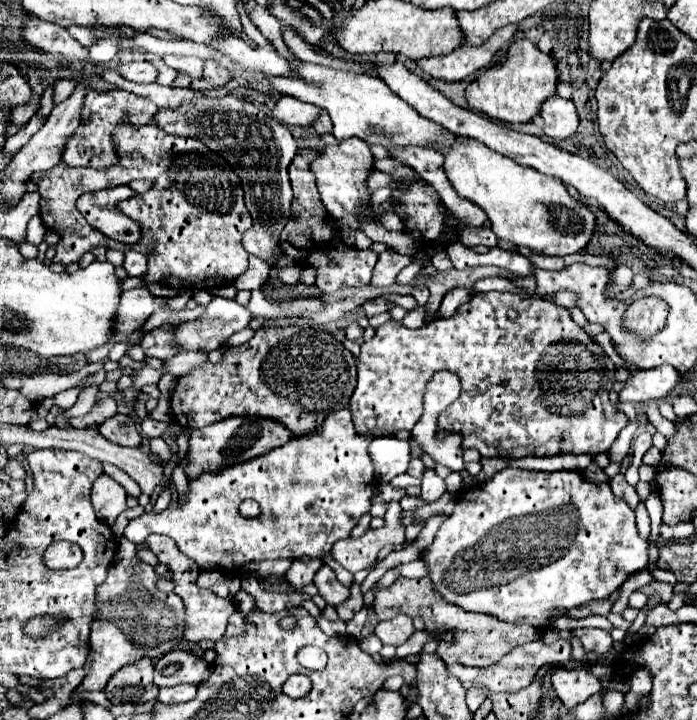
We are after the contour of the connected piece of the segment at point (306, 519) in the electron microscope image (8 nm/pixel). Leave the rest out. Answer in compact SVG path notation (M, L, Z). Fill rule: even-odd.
M341 408L333 414L329 414L325 418L325 422L315 430L315 432L309 432L309 434L303 434L303 436L293 436L287 444L283 444L281 448L275 448L267 454L261 454L257 458L251 458L243 464L235 464L235 466L227 466L227 468L221 468L219 472L203 472L201 476L197 476L195 480L189 482L187 488L191 488L187 494L185 494L185 500L177 500L173 506L161 510L161 512L149 512L149 514L143 514L135 520L131 520L125 528L125 538L131 540L133 544L139 544L139 542L145 542L145 538L153 532L157 534L167 534L171 536L177 544L179 544L179 550L183 554L187 554L191 560L195 560L199 564L201 570L223 570L223 572L239 572L241 568L245 568L247 564L251 562L261 562L261 560L275 560L275 558L291 558L291 560L297 560L297 558L323 558L325 554L331 552L331 546L341 540L341 538L349 538L351 536L351 530L355 528L355 524L359 522L359 518L363 514L369 512L371 508L371 500L373 500L373 494L375 494L375 484L377 484L377 478L375 478L375 470L373 470L373 460L369 456L369 444L373 442L375 434L373 432L367 432L367 434L359 434L355 432L353 428L353 422L351 422L351 412L349 408ZM245 498L253 498L259 502L259 508L261 508L261 514L257 518L243 518L239 516L239 504L245 500Z

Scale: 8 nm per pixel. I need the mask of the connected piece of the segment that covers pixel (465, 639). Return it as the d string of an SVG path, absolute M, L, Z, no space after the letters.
M397 578L389 588L383 588L375 594L373 602L375 614L379 620L391 620L397 614L407 614L407 616L423 616L425 626L429 630L441 630L441 628L453 628L457 632L455 644L451 648L437 648L439 656L445 660L447 666L461 664L461 666L489 666L497 663L507 652L511 652L517 646L523 646L527 642L539 640L541 632L533 626L515 626L515 624L505 624L499 622L493 616L485 614L473 614L457 608L455 604L445 604L437 592L433 594L433 588L429 588L429 580L419 578L419 580L407 580L407 578Z

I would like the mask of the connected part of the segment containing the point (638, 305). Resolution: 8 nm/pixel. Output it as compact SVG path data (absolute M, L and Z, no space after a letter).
M661 298L635 300L625 314L625 326L637 332L639 338L649 340L655 332L659 332L665 326L667 310L669 306Z

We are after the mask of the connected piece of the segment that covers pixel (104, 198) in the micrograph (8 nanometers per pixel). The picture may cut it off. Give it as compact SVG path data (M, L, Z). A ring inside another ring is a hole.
M119 185L109 190L83 194L77 200L77 208L87 218L87 222L93 224L93 228L97 228L99 232L103 232L109 238L131 244L137 242L141 236L139 226L127 216L117 214L115 204L134 195L135 192L128 185Z

